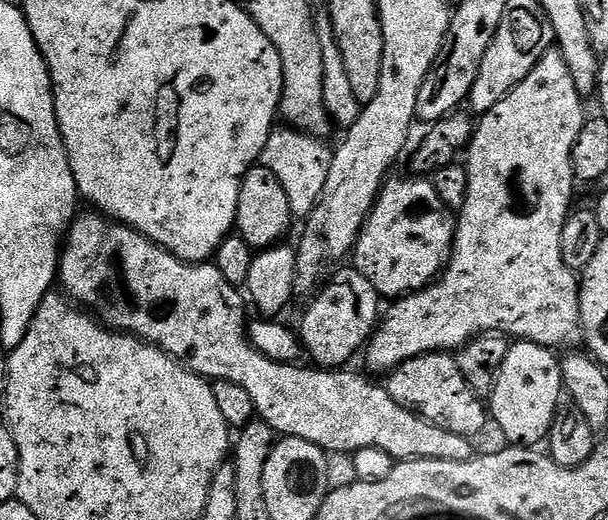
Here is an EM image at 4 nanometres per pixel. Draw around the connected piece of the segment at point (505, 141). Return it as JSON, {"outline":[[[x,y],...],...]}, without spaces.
{"outline":[[[546,51],[540,57],[540,62],[514,87],[502,100],[492,108],[489,113],[483,114],[475,122],[471,141],[466,150],[466,168],[468,171],[468,186],[466,187],[466,203],[458,210],[458,216],[454,221],[454,236],[452,239],[452,252],[449,253],[447,262],[442,270],[442,276],[420,289],[416,293],[409,293],[391,302],[386,312],[381,316],[370,340],[366,345],[368,353],[368,365],[377,369],[381,375],[397,369],[402,363],[406,363],[415,357],[421,357],[427,353],[442,353],[445,351],[459,351],[461,347],[473,341],[476,337],[485,335],[503,335],[516,341],[529,341],[535,345],[543,345],[545,349],[564,351],[575,341],[582,337],[580,328],[580,286],[577,274],[562,259],[562,227],[567,223],[572,205],[572,185],[574,186],[574,174],[572,172],[572,148],[582,131],[586,120],[582,95],[574,87],[574,79],[570,75],[570,67],[562,59],[558,51]]]}

